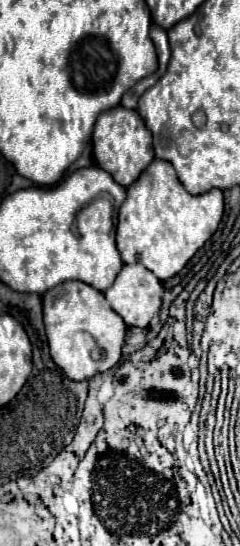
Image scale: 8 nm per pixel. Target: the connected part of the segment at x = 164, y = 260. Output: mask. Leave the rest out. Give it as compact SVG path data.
M154 159L126 193L128 197L118 211L116 249L126 265L142 263L160 281L168 281L184 269L198 249L214 235L224 213L220 189L212 189L204 195L190 195L178 181L174 167L160 159Z

